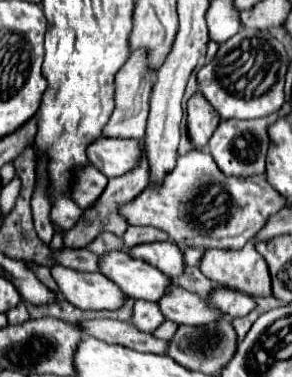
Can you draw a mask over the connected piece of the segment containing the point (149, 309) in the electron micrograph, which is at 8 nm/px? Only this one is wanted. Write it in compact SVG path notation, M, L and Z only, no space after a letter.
M136 300L134 304L134 316L132 316L132 324L136 328L140 328L142 332L154 332L162 322L164 322L164 314L160 312L158 302L146 302L146 300Z

